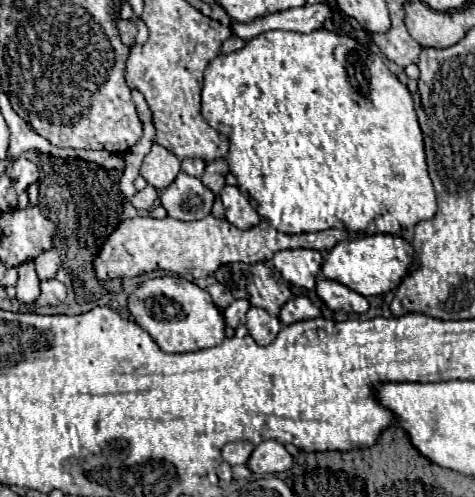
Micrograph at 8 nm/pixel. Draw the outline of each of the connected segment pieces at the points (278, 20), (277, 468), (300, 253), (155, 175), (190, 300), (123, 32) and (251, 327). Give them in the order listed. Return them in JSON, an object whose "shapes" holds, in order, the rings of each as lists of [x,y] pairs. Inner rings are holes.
{"shapes":[[[[326,3],[318,5],[304,5],[298,9],[280,11],[274,15],[266,15],[262,19],[256,19],[252,23],[234,23],[232,29],[242,39],[252,39],[260,33],[266,33],[270,29],[284,29],[284,31],[300,31],[300,33],[312,33],[316,29],[322,29],[324,21],[330,19],[330,7]]],[[[262,441],[248,459],[248,467],[252,473],[280,473],[292,469],[294,461],[286,447],[278,441]]],[[[292,249],[292,251],[278,251],[272,257],[276,271],[280,271],[282,279],[290,285],[314,289],[316,279],[320,275],[322,255],[314,249]]],[[[152,143],[150,153],[144,157],[140,175],[148,181],[148,185],[156,189],[166,189],[176,175],[180,173],[180,161],[176,155],[172,155],[168,149],[164,149],[158,143]]],[[[158,277],[142,283],[128,297],[128,309],[134,321],[146,329],[166,353],[188,353],[206,347],[216,347],[226,339],[226,323],[222,311],[212,303],[206,289],[182,277]]],[[[118,19],[118,31],[120,31],[120,39],[128,47],[132,47],[134,45],[134,37],[136,37],[136,23],[134,23],[134,19],[130,19],[130,21]]],[[[250,307],[246,315],[246,327],[258,345],[270,345],[276,333],[282,329],[282,323],[278,321],[278,317],[268,315],[264,309]]]]}

